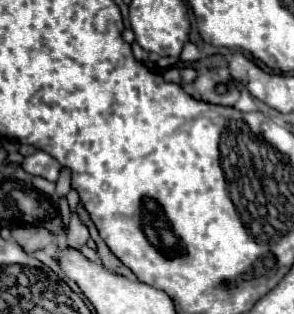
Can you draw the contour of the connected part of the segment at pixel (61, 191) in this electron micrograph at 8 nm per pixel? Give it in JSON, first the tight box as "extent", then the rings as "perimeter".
{"extent":[55,168,71,200],"perimeter":[[[63,168],[61,170],[61,176],[59,176],[57,184],[55,184],[55,200],[65,198],[69,194],[69,190],[71,190],[71,186],[69,186],[69,170]]]}

